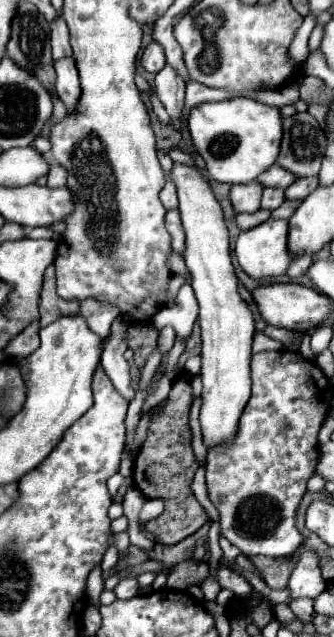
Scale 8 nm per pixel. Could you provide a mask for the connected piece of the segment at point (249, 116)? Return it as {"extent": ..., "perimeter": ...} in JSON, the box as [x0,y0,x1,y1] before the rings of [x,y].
{"extent":[189,97,283,183],"perimeter":[[[231,97],[217,103],[201,103],[191,109],[189,133],[195,149],[205,161],[207,173],[221,183],[249,183],[277,161],[283,117],[277,107],[251,97]]]}

